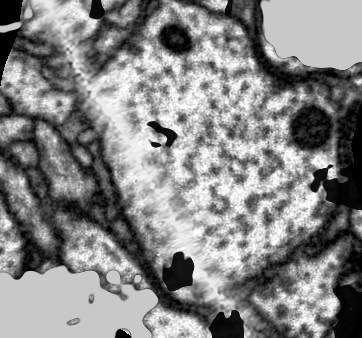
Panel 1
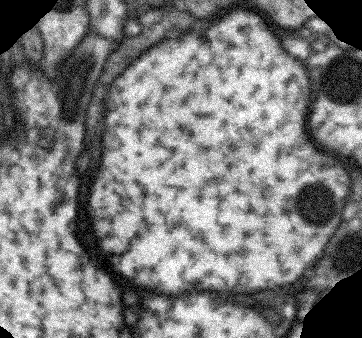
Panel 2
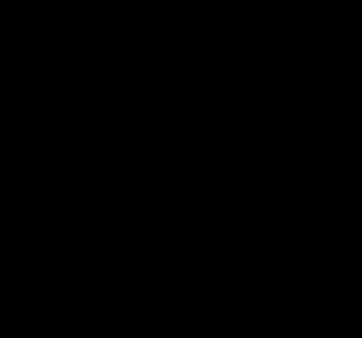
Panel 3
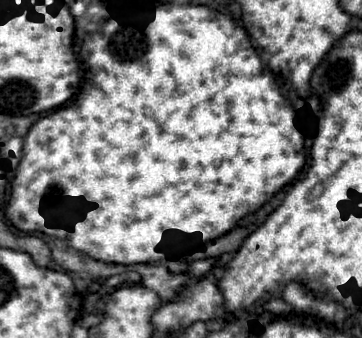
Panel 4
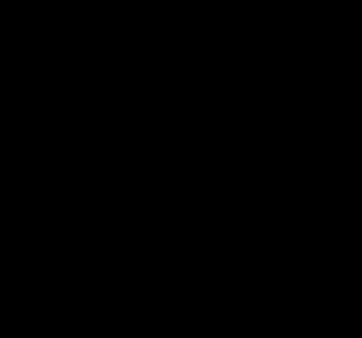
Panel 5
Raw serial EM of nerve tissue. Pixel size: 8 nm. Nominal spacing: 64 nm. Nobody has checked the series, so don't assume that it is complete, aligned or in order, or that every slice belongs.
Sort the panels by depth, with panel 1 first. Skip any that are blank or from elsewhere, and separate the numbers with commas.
1, 4, 2

